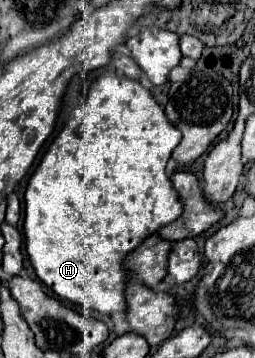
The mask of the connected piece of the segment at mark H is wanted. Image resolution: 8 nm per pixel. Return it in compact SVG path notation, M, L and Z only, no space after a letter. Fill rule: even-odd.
M104 72L104 74L94 78L94 82L90 84L84 100L80 102L80 106L74 106L70 110L70 116L66 118L64 128L58 132L58 136L52 140L50 148L42 156L38 168L34 170L34 174L28 180L26 194L24 194L24 202L26 202L26 208L24 208L26 252L28 252L30 264L36 270L38 278L48 288L52 288L54 294L58 294L60 298L70 300L70 302L74 302L78 306L94 308L94 310L98 310L102 314L112 314L112 312L124 312L126 310L126 304L124 304L124 280L126 280L126 274L124 274L124 268L122 268L124 256L130 250L134 250L146 236L150 236L158 228L174 222L178 218L178 214L182 212L182 204L180 204L178 192L174 190L172 182L168 180L168 176L164 172L166 164L168 164L168 158L170 158L172 150L178 146L178 142L180 142L180 132L176 130L176 126L172 126L168 122L168 118L164 114L164 108L154 100L152 92L148 88L144 88L138 80L132 80L132 78L126 78L126 76L118 76L114 72Z

